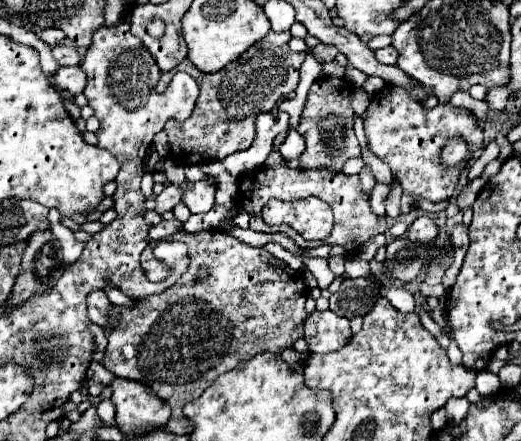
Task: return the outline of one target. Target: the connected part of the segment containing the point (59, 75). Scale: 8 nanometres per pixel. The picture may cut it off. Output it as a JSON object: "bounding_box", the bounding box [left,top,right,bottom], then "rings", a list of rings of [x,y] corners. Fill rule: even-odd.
{"bounding_box":[52,67,86,95],"rings":[[[60,67],[52,75],[52,83],[60,91],[68,91],[72,95],[78,95],[86,87],[86,75],[82,73],[80,67]]]}

